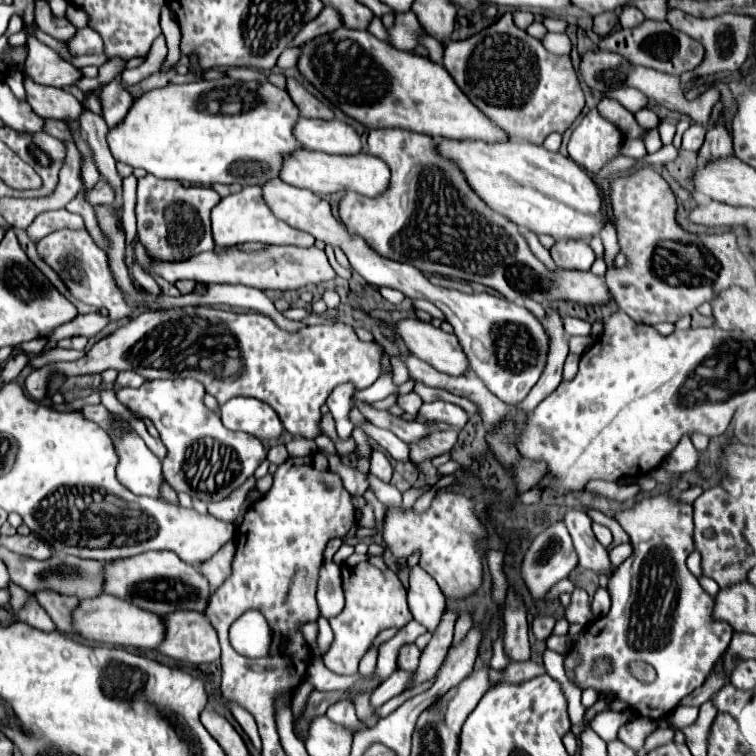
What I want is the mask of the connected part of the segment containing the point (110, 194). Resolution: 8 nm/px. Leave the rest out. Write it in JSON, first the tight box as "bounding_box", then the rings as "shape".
{"bounding_box":[88,178,114,204],"shape":[[[100,178],[98,184],[88,192],[88,202],[90,204],[114,204],[114,188],[104,180]]]}

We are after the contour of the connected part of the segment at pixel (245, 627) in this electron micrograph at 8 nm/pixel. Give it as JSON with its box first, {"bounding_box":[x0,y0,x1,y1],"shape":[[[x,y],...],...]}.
{"bounding_box":[230,610,270,658],"shape":[[[248,610],[230,626],[234,650],[248,658],[262,658],[270,648],[270,628],[258,610]]]}

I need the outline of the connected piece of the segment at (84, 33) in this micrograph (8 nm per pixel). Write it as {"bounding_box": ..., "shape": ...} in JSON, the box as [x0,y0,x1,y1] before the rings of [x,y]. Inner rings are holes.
{"bounding_box":[64,28,102,56],"shape":[[[80,28],[70,40],[64,42],[70,56],[82,54],[100,54],[102,52],[102,38],[92,28]]]}

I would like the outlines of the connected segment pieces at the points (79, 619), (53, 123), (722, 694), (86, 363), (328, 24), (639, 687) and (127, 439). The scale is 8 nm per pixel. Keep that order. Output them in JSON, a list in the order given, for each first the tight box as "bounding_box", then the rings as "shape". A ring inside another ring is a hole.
[{"bounding_box":[72,594,164,648],"shape":[[[110,594],[94,596],[80,600],[72,612],[72,628],[74,632],[90,642],[102,642],[112,646],[132,646],[132,648],[158,648],[164,636],[162,618],[154,612],[146,612],[126,600],[120,600]]]},{"bounding_box":[44,120,70,140],"shape":[[[44,120],[44,128],[46,134],[58,138],[58,140],[70,140],[70,132],[66,128],[66,124],[62,120]]]},{"bounding_box":[712,684,754,718],"shape":[[[728,684],[712,698],[712,702],[716,704],[716,708],[720,712],[726,712],[726,714],[738,718],[738,714],[752,700],[752,696],[754,696],[754,690],[738,690],[732,684]]]},{"bounding_box":[26,306,382,438],"shape":[[[186,306],[172,308],[166,312],[144,312],[130,320],[126,326],[118,328],[110,336],[98,340],[80,360],[74,362],[56,362],[44,366],[40,370],[32,370],[26,378],[26,392],[34,400],[44,400],[48,392],[48,384],[52,376],[84,376],[84,374],[100,374],[108,368],[114,370],[134,370],[146,380],[156,378],[194,378],[206,386],[206,392],[212,394],[222,406],[234,396],[254,396],[274,408],[282,426],[294,434],[304,438],[316,438],[320,434],[320,406],[326,402],[328,394],[334,386],[352,382],[356,390],[368,388],[380,376],[380,352],[382,346],[378,342],[362,342],[356,332],[346,324],[330,324],[330,326],[308,326],[300,332],[284,332],[280,330],[268,316],[258,312],[224,312],[214,310],[210,306]]]},{"bounding_box":[294,6,342,46],"shape":[[[326,6],[326,8],[320,12],[318,18],[314,18],[312,22],[308,22],[308,24],[300,30],[300,34],[294,38],[294,46],[300,46],[300,44],[304,44],[306,40],[312,40],[314,36],[322,36],[322,34],[326,34],[326,32],[334,32],[334,30],[340,28],[340,26],[342,26],[342,16],[340,16],[340,12],[338,12],[336,8],[332,8],[332,6]]]},{"bounding_box":[574,490,734,720],"shape":[[[664,490],[642,498],[614,516],[630,534],[634,552],[610,578],[610,612],[592,620],[584,636],[576,642],[580,662],[574,668],[574,684],[580,690],[594,688],[598,694],[610,692],[626,702],[626,706],[634,710],[634,716],[650,720],[666,718],[684,696],[706,680],[734,634],[728,622],[714,620],[714,598],[702,590],[696,576],[686,568],[686,558],[694,552],[692,506],[676,502],[672,492],[674,490]],[[604,656],[612,660],[614,672],[596,678],[590,668],[596,658]],[[632,662],[650,664],[656,670],[656,680],[650,684],[636,682],[630,674]]]},{"bounding_box":[110,414,162,496],"shape":[[[110,414],[110,426],[116,432],[114,450],[118,452],[116,476],[118,480],[140,496],[160,496],[162,464],[134,432],[128,420],[118,414]]]}]

